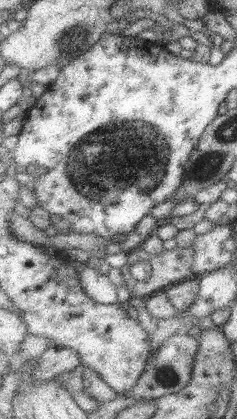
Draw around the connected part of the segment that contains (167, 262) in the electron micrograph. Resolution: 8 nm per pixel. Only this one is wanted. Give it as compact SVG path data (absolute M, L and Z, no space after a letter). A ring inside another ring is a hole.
M177 245L152 256L146 249L138 246L129 252L129 261L121 268L127 288L133 298L146 299L153 294L166 291L177 283L196 277L194 272L195 248ZM138 261L150 261L152 276L147 281L135 281L131 277L131 265Z

